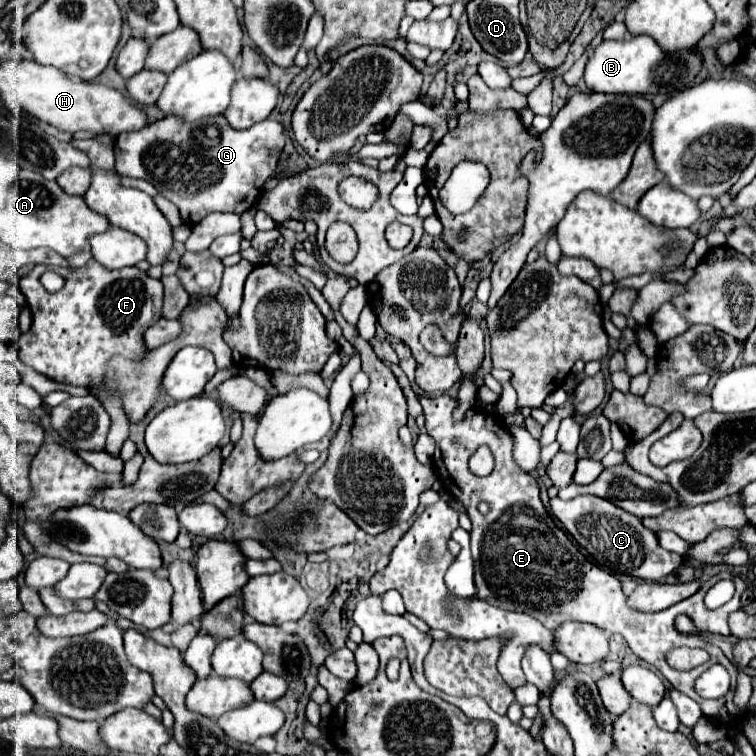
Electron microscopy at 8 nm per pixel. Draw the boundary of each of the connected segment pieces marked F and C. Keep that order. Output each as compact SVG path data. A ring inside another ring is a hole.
M93 259L85 267L77 267L77 269L57 267L57 265L35 265L35 269L21 279L21 291L31 307L33 325L17 340L19 359L25 365L33 367L35 371L43 373L45 377L49 377L51 381L67 383L73 387L87 387L87 389L101 385L103 369L111 355L121 353L131 359L143 357L143 351L147 351L147 347L143 345L143 333L147 327L155 325L155 321L161 317L161 305L163 305L161 281L147 277L147 273L139 271L137 267L123 267L109 271ZM45 271L55 271L65 277L67 283L59 293L47 293L43 289L39 277Z
M581 495L571 501L551 499L551 513L563 523L569 535L595 559L597 565L609 573L633 575L645 581L661 581L681 565L681 555L663 549L651 529L647 529L639 517L619 509L607 499L595 495Z

